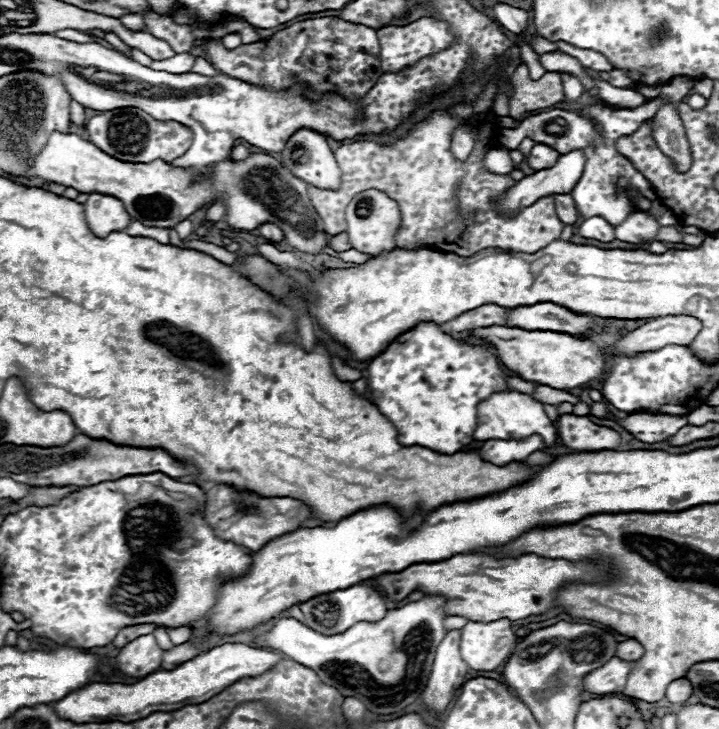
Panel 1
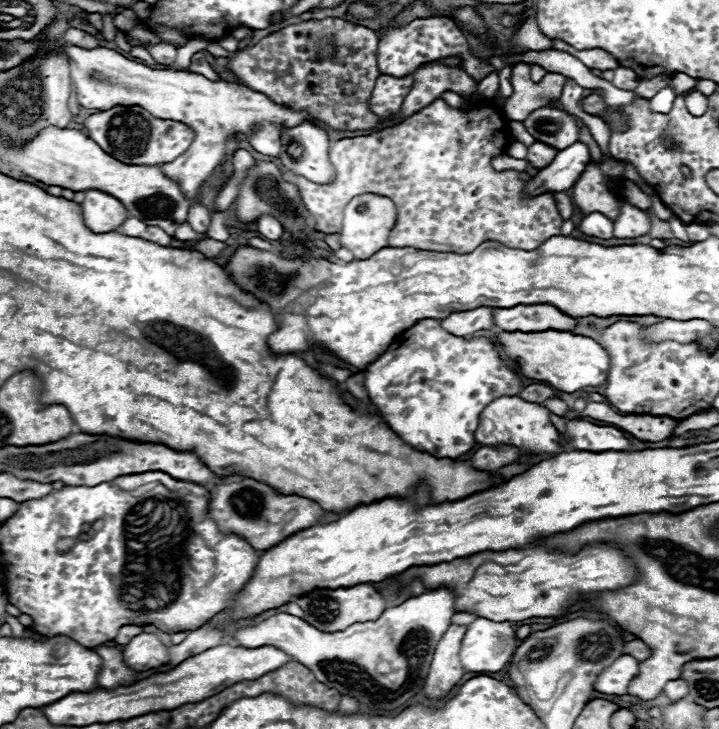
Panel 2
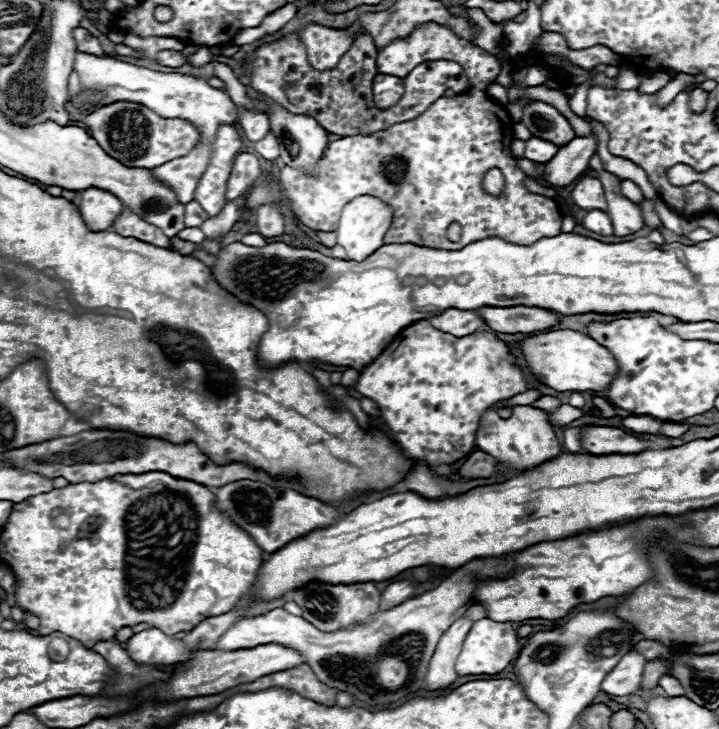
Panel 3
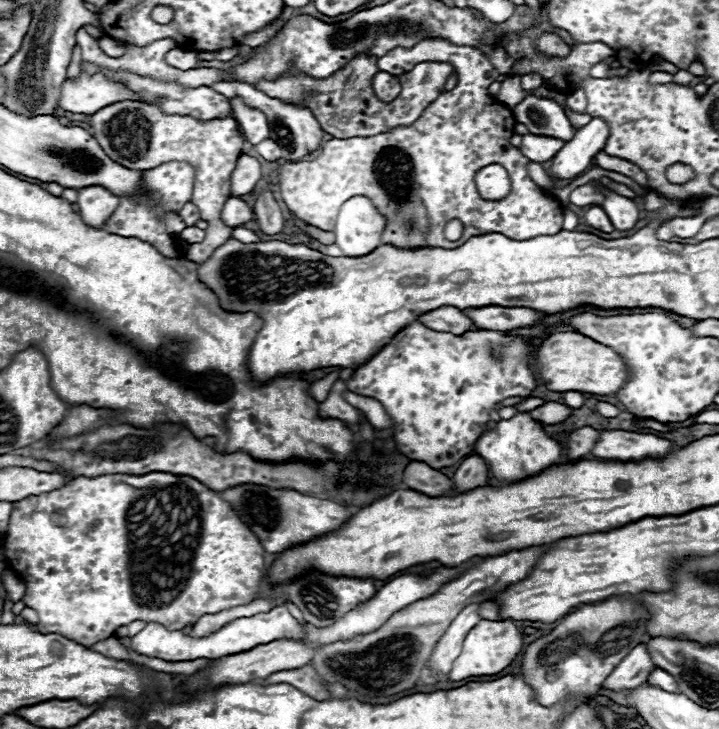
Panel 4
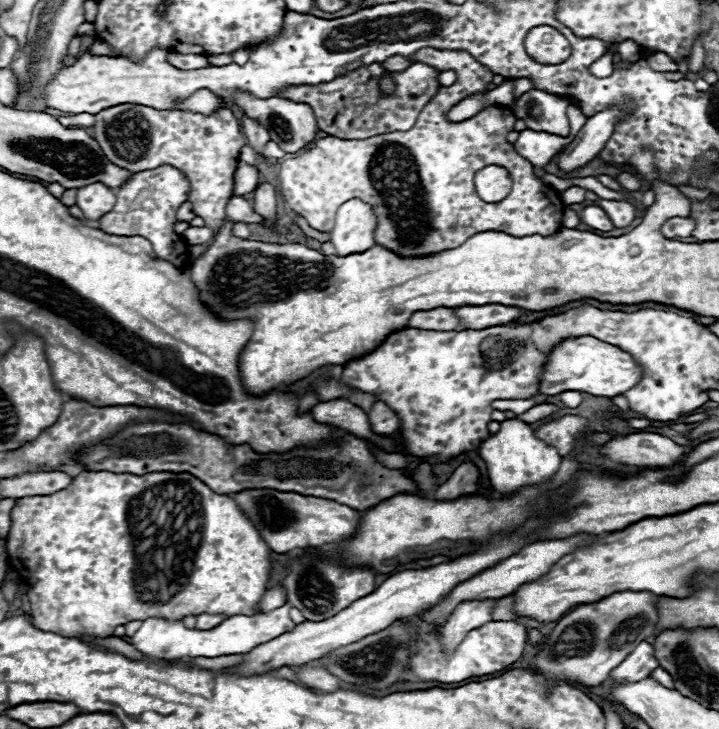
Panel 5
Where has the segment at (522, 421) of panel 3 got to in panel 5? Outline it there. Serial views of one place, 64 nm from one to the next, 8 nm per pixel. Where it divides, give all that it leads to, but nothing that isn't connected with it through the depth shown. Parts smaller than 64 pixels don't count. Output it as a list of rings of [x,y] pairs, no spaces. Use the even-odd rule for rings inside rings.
[[[518,418],[504,420],[500,424],[500,430],[480,444],[478,454],[486,462],[488,476],[490,476],[494,490],[500,492],[502,496],[512,496],[514,492],[518,492],[522,488],[544,484],[546,480],[550,480],[554,476],[554,472],[560,466],[560,456],[558,456],[556,448],[538,440],[532,432],[532,426]]]

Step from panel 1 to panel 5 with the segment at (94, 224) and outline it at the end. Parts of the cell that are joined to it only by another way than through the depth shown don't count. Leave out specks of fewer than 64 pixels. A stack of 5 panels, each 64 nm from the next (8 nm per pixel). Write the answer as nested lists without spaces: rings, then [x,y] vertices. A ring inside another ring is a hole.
[[[100,182],[78,188],[76,192],[76,206],[84,212],[88,220],[100,220],[108,210],[112,210],[114,202],[116,202],[114,190]]]

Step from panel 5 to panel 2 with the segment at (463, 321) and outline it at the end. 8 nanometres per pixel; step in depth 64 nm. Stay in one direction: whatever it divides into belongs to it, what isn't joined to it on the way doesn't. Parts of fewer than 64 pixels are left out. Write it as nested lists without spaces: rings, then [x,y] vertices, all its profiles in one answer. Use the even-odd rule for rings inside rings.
[[[550,304],[494,308],[492,318],[500,330],[540,332],[540,330],[574,330],[576,326],[576,320],[572,316],[560,312]]]

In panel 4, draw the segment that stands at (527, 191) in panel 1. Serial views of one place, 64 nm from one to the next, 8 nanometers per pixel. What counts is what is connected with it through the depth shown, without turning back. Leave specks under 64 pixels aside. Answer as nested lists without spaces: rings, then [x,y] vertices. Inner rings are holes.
[[[592,118],[586,126],[582,126],[570,142],[562,146],[562,150],[552,158],[550,176],[554,178],[574,178],[582,170],[590,166],[594,156],[604,148],[608,140],[610,128],[604,118]]]

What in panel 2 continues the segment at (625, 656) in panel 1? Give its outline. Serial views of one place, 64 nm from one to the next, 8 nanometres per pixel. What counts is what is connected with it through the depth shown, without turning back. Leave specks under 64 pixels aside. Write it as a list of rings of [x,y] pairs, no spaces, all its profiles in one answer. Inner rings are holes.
[[[632,640],[632,642],[628,642],[624,646],[624,654],[630,654],[630,656],[634,656],[638,660],[646,660],[652,654],[652,650],[642,640]]]

